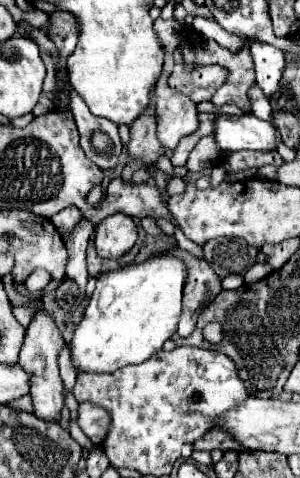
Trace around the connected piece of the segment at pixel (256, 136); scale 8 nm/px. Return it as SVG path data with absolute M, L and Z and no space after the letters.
M252 113L240 117L218 115L214 123L216 143L224 151L276 151L278 149L278 135L276 129Z

